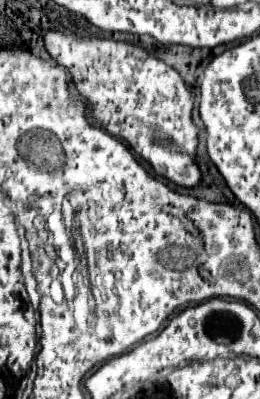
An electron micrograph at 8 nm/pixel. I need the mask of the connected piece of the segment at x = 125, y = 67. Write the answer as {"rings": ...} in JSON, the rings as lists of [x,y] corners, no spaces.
{"rings":[[[50,31],[44,35],[44,43],[52,59],[68,69],[76,83],[76,89],[92,105],[94,115],[104,129],[126,141],[142,159],[146,159],[154,167],[158,175],[168,177],[182,187],[196,187],[200,183],[200,169],[194,163],[198,127],[192,123],[192,93],[170,65],[148,55],[148,51],[144,51],[142,47],[114,39],[76,39],[70,33]]]}

